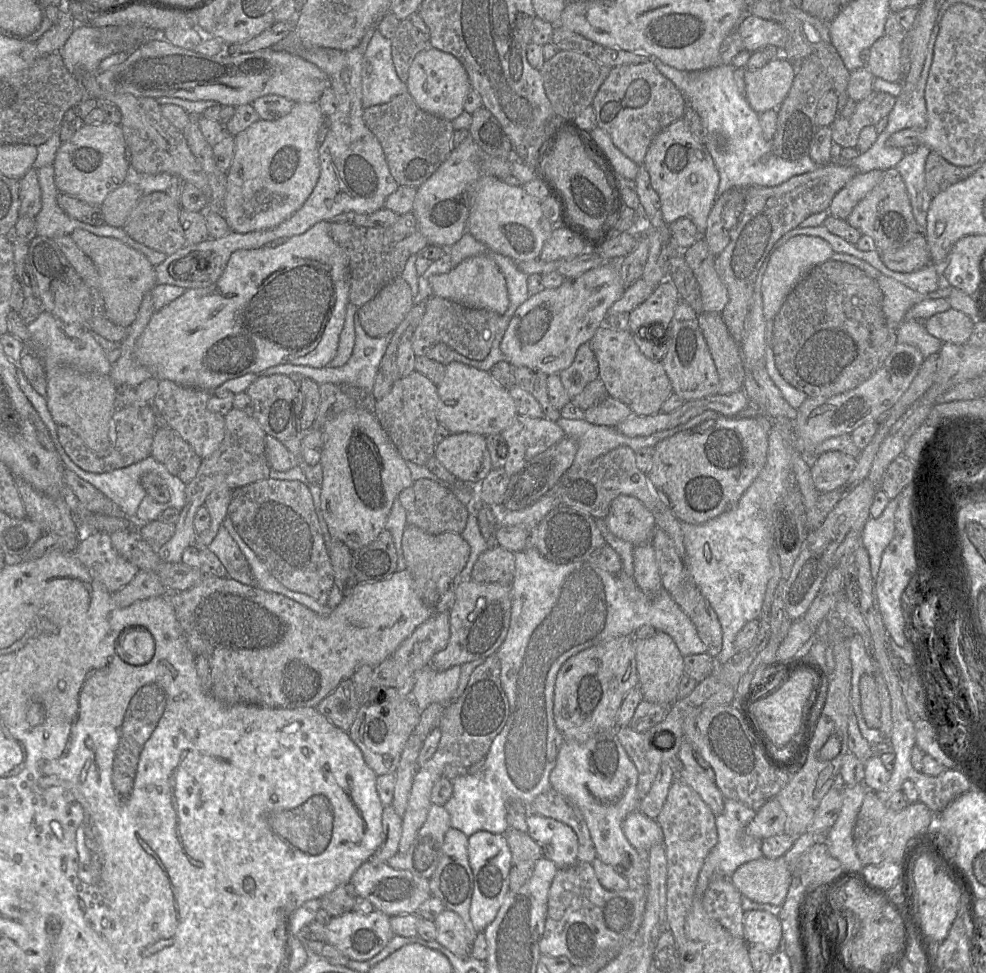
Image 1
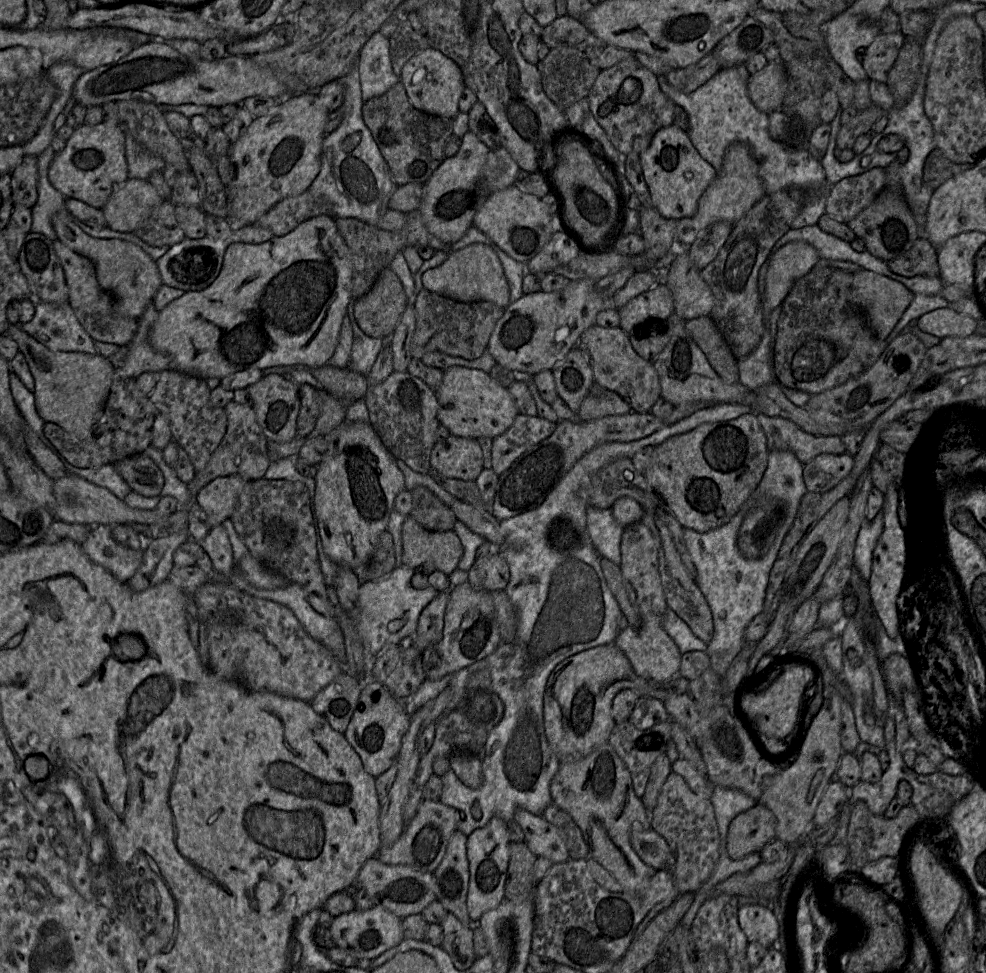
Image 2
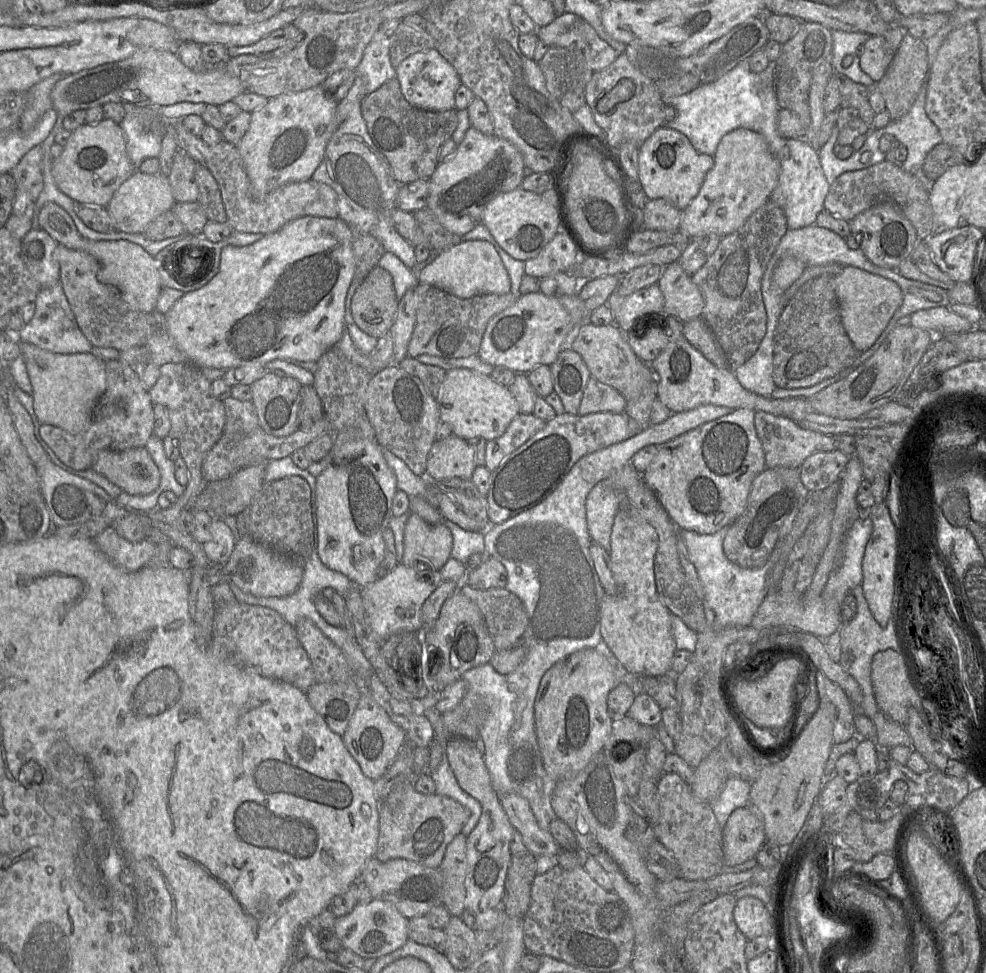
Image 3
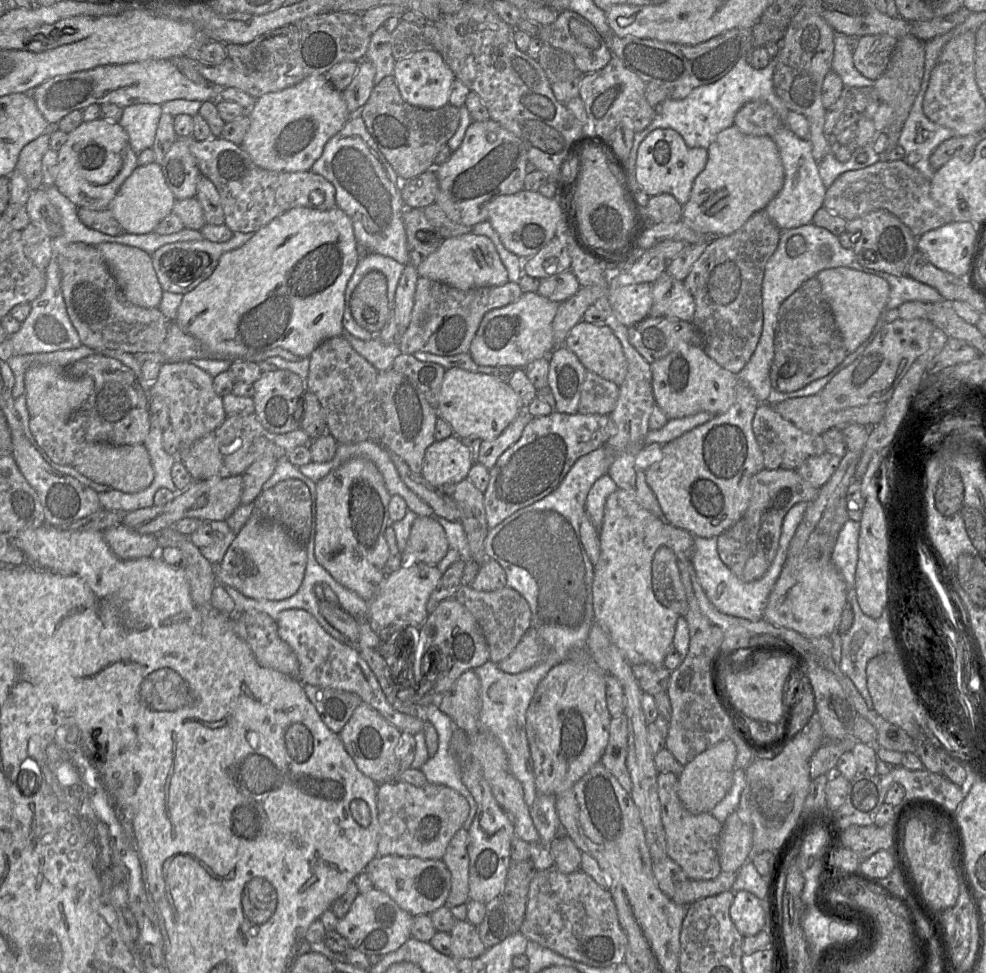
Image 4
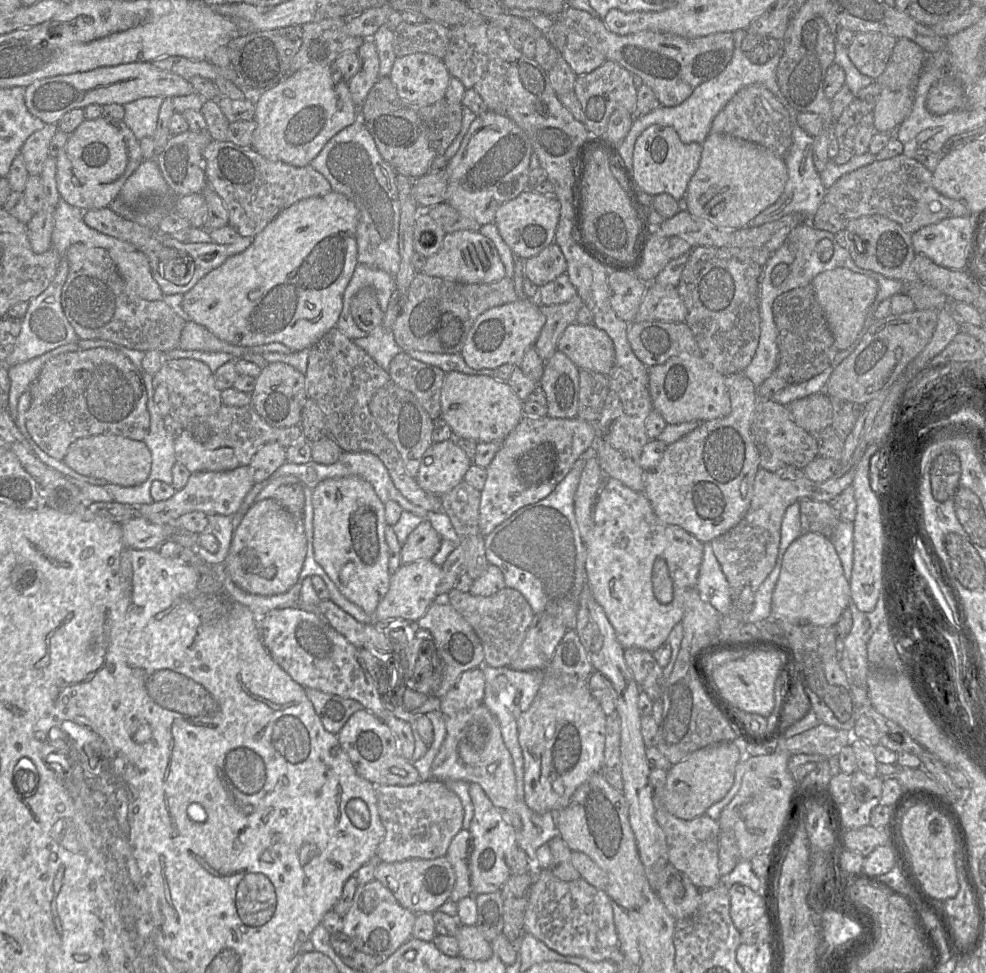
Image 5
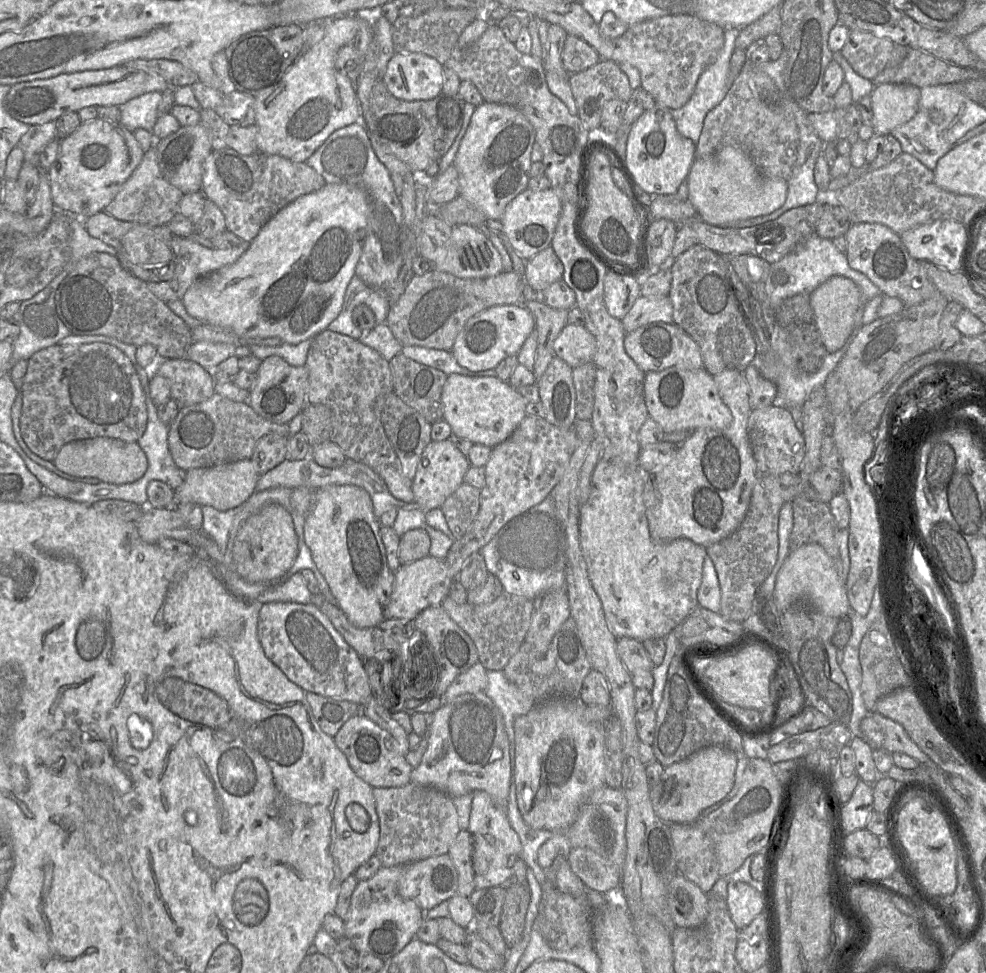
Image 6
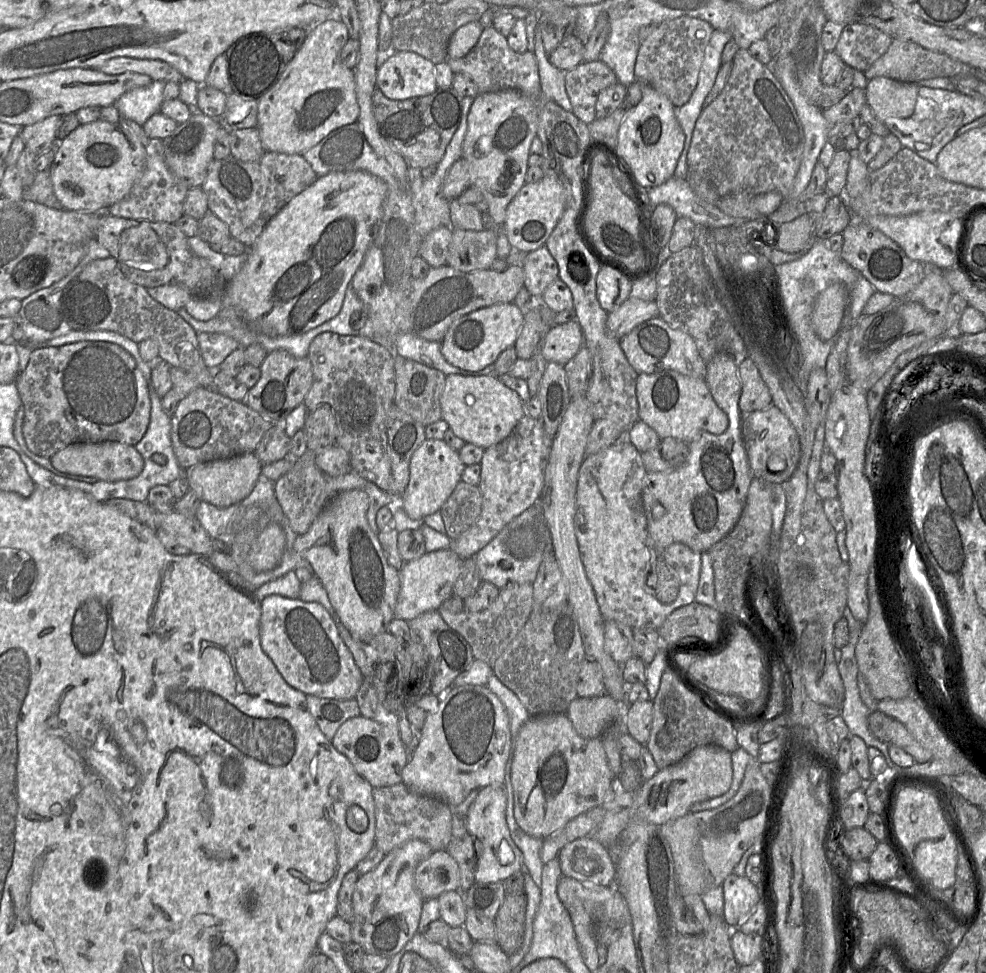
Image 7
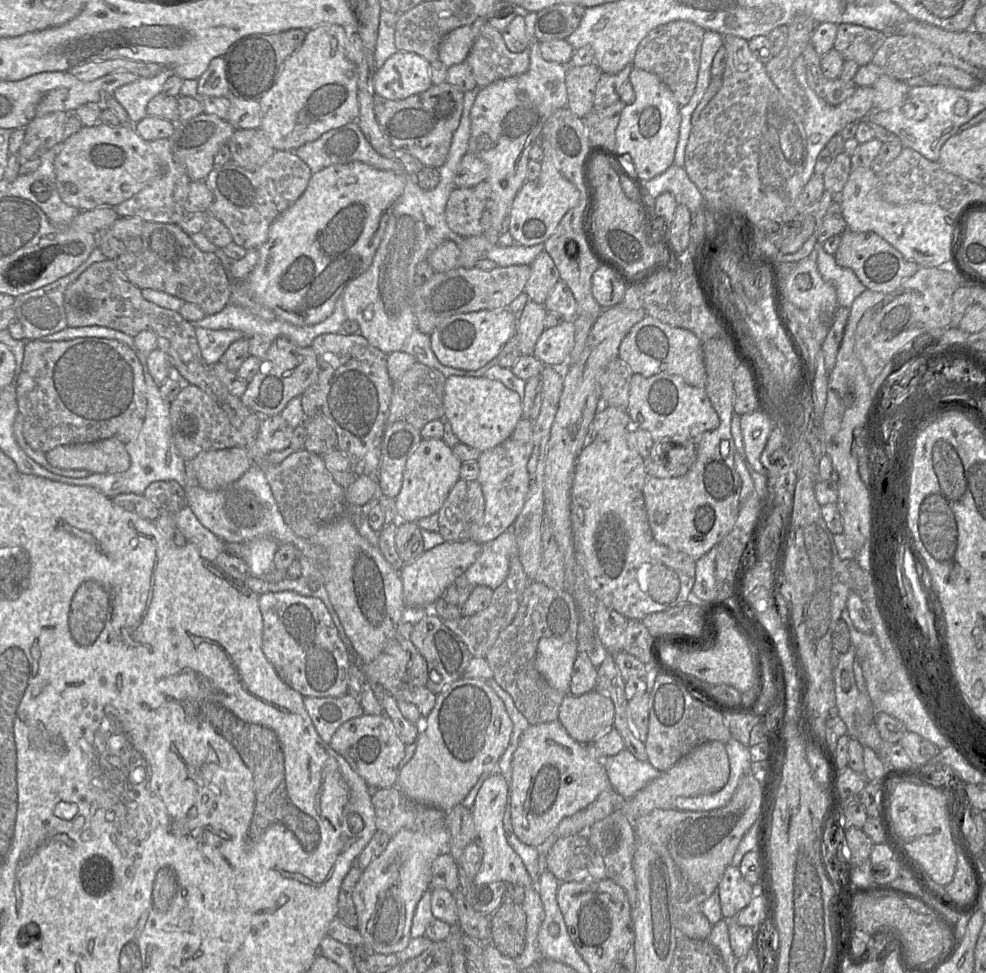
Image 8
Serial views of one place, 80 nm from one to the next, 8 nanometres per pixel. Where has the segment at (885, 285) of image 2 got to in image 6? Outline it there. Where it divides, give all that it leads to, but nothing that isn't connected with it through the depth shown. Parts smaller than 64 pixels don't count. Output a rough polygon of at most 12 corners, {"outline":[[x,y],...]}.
{"outline":[[830,277],[810,294],[828,353],[862,326],[862,292]]}

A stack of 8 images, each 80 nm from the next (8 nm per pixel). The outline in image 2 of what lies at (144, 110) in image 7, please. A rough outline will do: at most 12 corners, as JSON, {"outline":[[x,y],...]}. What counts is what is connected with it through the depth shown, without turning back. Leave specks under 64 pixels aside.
{"outline":[[125,133],[129,179],[149,180],[165,161]]}

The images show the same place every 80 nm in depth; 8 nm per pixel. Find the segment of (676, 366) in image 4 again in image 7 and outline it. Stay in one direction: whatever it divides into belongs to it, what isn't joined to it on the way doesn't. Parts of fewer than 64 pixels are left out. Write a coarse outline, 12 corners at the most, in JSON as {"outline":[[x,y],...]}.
{"outline":[[640,373],[639,420],[660,439],[722,434],[705,379]]}

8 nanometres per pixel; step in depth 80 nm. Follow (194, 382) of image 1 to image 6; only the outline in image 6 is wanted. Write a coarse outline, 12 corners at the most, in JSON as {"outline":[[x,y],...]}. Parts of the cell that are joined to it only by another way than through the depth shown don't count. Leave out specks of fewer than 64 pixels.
{"outline":[[326,183],[237,261],[197,279],[189,315],[298,344],[342,310],[367,194]]}

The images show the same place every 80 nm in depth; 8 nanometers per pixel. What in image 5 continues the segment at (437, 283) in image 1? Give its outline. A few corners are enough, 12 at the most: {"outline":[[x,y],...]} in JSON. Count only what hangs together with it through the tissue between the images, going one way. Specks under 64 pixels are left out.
{"outline":[[479,231],[446,234],[422,273],[471,284],[506,276]]}

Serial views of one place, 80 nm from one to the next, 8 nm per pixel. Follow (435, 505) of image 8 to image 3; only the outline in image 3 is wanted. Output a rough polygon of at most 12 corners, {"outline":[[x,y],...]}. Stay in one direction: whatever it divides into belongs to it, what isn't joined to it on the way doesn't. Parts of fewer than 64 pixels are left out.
{"outline":[[454,434],[434,441],[432,480],[471,479],[475,449]]}

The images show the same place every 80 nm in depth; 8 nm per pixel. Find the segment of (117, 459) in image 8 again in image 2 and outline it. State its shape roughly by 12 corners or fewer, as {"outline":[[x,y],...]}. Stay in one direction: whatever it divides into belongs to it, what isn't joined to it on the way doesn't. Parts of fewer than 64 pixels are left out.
{"outline":[[144,453],[113,466],[132,492],[160,495],[163,474]]}

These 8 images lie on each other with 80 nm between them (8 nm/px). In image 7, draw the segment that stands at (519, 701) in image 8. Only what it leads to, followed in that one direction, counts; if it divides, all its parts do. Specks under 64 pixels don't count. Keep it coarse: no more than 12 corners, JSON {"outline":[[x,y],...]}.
{"outline":[[569,602],[532,610],[491,668],[530,716],[565,713],[587,659]]}

